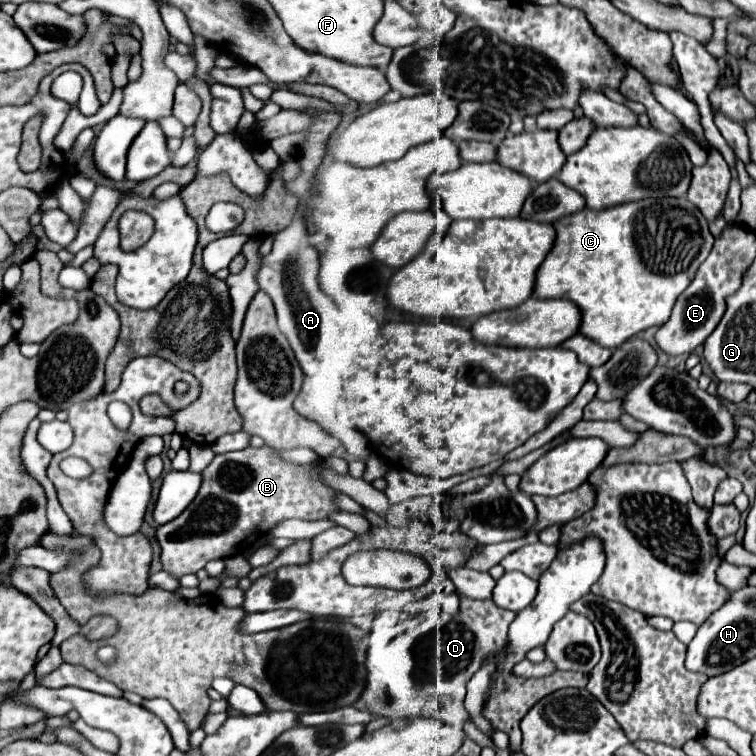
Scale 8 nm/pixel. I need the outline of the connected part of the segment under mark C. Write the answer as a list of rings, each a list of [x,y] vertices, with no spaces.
[[[669,198],[663,200],[641,200],[641,202],[631,202],[631,204],[621,204],[615,208],[607,208],[603,212],[591,212],[589,208],[583,208],[579,212],[575,212],[573,216],[563,216],[563,220],[553,222],[555,228],[555,244],[551,248],[551,252],[547,254],[547,258],[543,260],[543,264],[537,270],[537,280],[535,280],[535,290],[533,296],[541,298],[541,300],[551,300],[551,298],[563,298],[563,300],[571,300],[573,304],[577,304],[581,308],[581,326],[579,332],[587,338],[591,338],[593,342],[597,342],[603,348],[617,348],[619,344],[623,344],[627,338],[635,336],[641,330],[647,330],[651,326],[661,326],[667,322],[667,318],[671,316],[671,308],[675,304],[675,300],[679,298],[679,294],[691,284],[697,268],[701,266],[701,262],[709,256],[711,248],[713,248],[713,234],[707,228],[707,220],[703,218],[703,214],[687,200],[687,198],[671,198],[671,208],[669,208]]]

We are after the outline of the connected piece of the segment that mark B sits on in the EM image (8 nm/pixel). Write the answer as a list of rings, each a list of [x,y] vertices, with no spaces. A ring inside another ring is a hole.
[[[269,446],[217,454],[201,478],[201,488],[185,512],[157,528],[161,566],[175,578],[199,572],[209,560],[247,554],[281,520],[325,520],[337,510],[331,488],[305,472],[303,466],[279,460]]]

